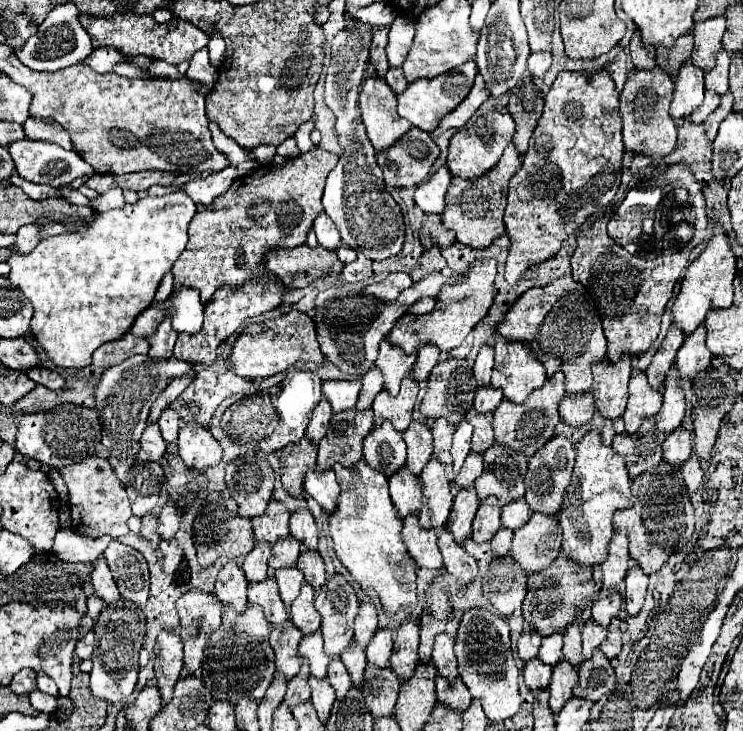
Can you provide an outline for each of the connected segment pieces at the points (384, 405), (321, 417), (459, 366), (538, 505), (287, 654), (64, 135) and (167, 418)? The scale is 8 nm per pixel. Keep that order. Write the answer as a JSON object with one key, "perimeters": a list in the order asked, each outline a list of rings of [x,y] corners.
{"perimeters":[[[[410,375],[402,381],[400,393],[396,397],[390,397],[386,391],[380,391],[372,405],[374,427],[382,425],[384,421],[390,421],[396,431],[404,431],[412,423],[416,395],[418,395],[418,383]]],[[[322,399],[318,403],[318,407],[314,409],[314,415],[308,423],[308,429],[306,429],[306,437],[312,441],[312,443],[318,443],[326,431],[328,431],[328,423],[330,423],[330,417],[332,417],[332,409],[330,409],[330,403],[326,399]]],[[[440,359],[428,377],[428,391],[420,403],[420,415],[424,421],[444,417],[450,425],[458,425],[472,409],[474,393],[478,385],[472,375],[472,361],[468,359]]],[[[556,435],[534,457],[528,459],[528,473],[526,473],[526,481],[524,481],[526,483],[524,499],[534,513],[556,515],[560,511],[562,497],[564,497],[564,493],[570,485],[570,479],[572,479],[574,457],[576,457],[574,445],[564,435]]],[[[286,623],[282,629],[272,629],[270,633],[270,645],[276,655],[276,669],[286,679],[292,679],[300,671],[300,661],[296,655],[300,639],[302,633],[298,633],[298,629],[294,629],[290,623]]],[[[28,117],[28,121],[24,123],[24,131],[26,131],[28,139],[48,141],[48,143],[56,143],[64,149],[72,149],[72,141],[70,141],[68,131],[56,121],[46,121],[46,119],[38,121],[38,119]]],[[[166,409],[166,411],[162,411],[162,415],[158,419],[158,425],[160,425],[164,441],[174,443],[176,437],[178,437],[178,429],[180,429],[180,417],[172,409]]]]}

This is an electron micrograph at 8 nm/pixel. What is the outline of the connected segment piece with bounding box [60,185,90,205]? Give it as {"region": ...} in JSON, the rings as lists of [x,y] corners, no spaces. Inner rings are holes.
{"region":[[[68,185],[66,187],[60,187],[62,189],[62,197],[68,197],[68,201],[76,203],[76,205],[90,205],[90,199],[84,197],[78,189],[70,189]]]}

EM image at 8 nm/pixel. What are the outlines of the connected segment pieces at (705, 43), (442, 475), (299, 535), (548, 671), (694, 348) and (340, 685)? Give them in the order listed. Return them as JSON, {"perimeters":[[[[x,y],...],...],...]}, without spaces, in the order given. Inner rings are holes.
{"perimeters":[[[[712,17],[710,21],[696,23],[694,33],[694,51],[692,51],[692,63],[700,67],[704,73],[708,73],[716,65],[716,55],[722,51],[722,35],[726,29],[726,17]]],[[[428,461],[426,469],[422,471],[422,493],[426,497],[426,505],[418,513],[422,529],[438,529],[446,525],[448,513],[452,509],[452,495],[450,495],[450,479],[446,469],[434,461]]],[[[298,509],[290,515],[290,535],[298,539],[306,549],[318,549],[316,525],[308,509]]],[[[538,659],[528,661],[526,667],[524,667],[524,683],[526,683],[526,687],[530,691],[548,689],[550,677],[552,677],[552,667],[550,665],[542,665],[542,661],[538,661]]],[[[700,325],[694,333],[690,333],[678,355],[676,355],[676,369],[680,373],[680,379],[694,379],[698,373],[706,371],[712,361],[712,353],[704,345],[706,339],[706,327]]],[[[332,661],[332,663],[328,665],[326,679],[328,679],[328,683],[336,689],[336,699],[344,699],[346,693],[350,691],[350,687],[352,687],[350,675],[348,675],[346,667],[342,665],[342,661]]]]}

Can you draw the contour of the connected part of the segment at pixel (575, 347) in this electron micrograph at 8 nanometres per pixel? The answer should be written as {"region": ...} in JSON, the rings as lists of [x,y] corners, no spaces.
{"region":[[[564,275],[546,287],[522,293],[496,325],[496,333],[508,341],[524,341],[544,365],[548,377],[562,369],[566,377],[566,393],[570,397],[582,397],[590,391],[590,367],[606,357],[606,337],[602,333],[596,305],[584,285],[576,283],[570,275]]]}

